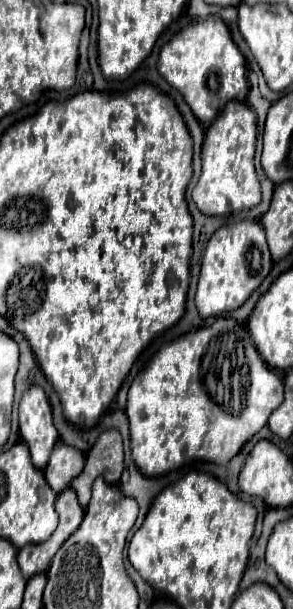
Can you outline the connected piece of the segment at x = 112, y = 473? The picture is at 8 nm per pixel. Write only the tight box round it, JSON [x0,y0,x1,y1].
[71,428,123,508]

